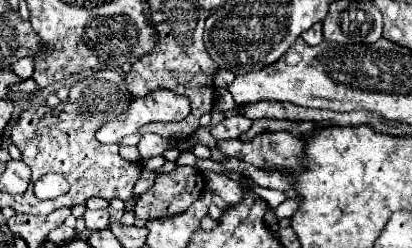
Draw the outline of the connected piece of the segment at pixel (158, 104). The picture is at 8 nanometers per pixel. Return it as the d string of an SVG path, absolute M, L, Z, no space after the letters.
M157 88L149 96L133 98L129 108L117 116L117 120L105 122L97 132L97 140L103 144L117 144L123 136L137 132L149 122L179 122L191 112L187 96L169 92L167 88Z

